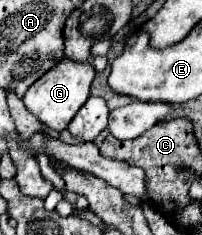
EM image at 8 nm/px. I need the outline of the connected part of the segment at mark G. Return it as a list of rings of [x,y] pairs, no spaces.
[[[63,58],[49,72],[45,72],[45,76],[41,76],[41,80],[37,80],[37,84],[33,84],[33,88],[29,88],[29,92],[25,92],[23,102],[41,122],[45,122],[49,128],[61,132],[73,120],[77,110],[87,102],[89,88],[91,88],[95,74],[97,72],[91,62],[75,62],[75,60]]]

